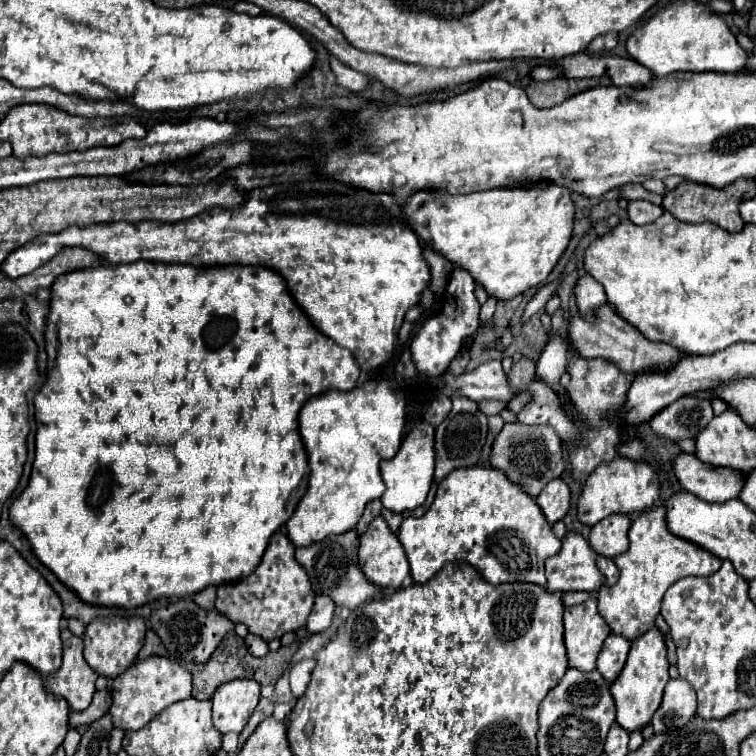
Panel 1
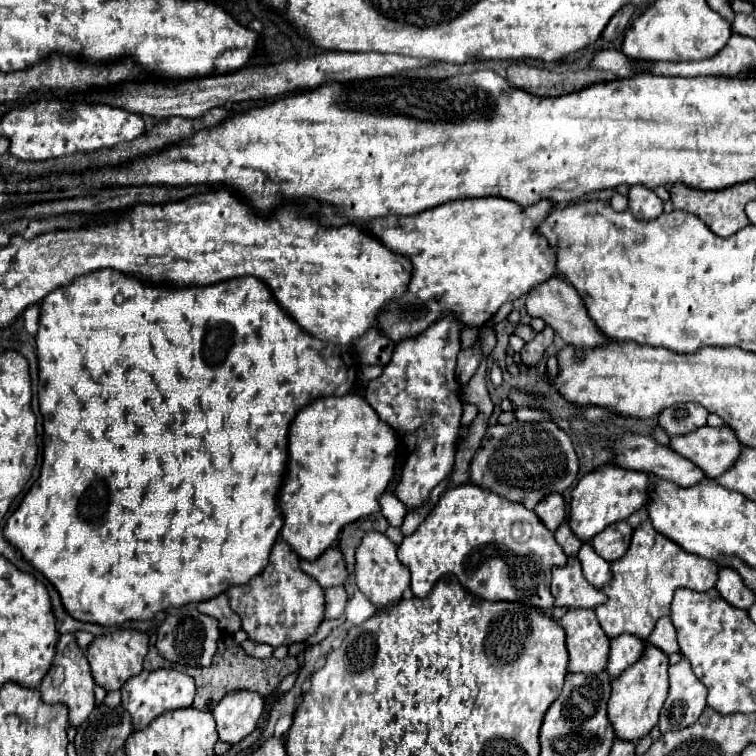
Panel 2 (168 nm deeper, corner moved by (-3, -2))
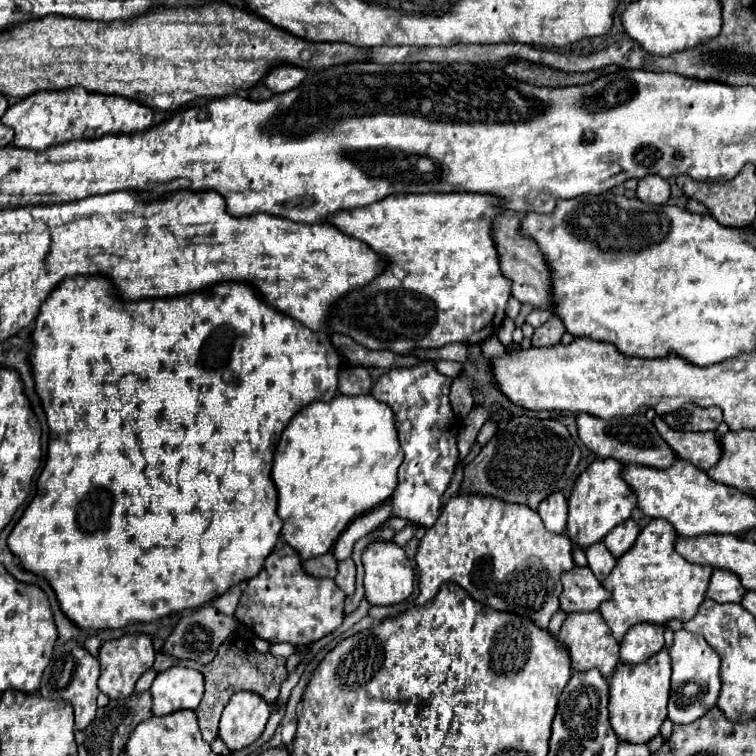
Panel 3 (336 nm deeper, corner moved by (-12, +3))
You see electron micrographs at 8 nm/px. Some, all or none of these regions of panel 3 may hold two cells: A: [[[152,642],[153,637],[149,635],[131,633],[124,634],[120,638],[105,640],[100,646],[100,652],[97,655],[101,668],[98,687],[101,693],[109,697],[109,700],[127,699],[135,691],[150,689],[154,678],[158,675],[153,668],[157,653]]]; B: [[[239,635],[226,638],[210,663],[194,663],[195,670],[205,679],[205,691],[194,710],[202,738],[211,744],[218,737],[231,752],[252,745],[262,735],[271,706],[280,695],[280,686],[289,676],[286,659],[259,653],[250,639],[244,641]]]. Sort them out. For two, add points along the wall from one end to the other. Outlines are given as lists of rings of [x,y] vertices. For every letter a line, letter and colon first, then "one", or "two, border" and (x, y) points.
A: two, border (152, 668), (149, 668), (135, 682), (135, 690)
B: two, border (270, 706), (255, 692), (239, 690), (227, 701), (221, 711), (217, 726), (218, 736)

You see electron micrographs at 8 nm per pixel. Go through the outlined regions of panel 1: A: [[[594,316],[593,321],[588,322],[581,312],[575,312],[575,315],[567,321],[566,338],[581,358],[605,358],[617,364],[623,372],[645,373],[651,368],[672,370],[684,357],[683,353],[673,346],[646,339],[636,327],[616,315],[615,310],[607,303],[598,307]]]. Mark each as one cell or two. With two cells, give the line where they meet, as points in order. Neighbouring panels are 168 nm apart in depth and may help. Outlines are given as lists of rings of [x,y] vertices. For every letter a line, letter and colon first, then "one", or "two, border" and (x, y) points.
A: one

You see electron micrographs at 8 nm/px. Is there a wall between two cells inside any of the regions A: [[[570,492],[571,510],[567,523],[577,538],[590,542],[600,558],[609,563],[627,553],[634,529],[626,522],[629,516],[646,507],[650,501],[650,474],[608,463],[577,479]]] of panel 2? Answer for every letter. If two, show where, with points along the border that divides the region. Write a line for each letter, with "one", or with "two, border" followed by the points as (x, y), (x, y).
A: two, border (625, 521), (619, 520), (610, 523), (590, 541)

